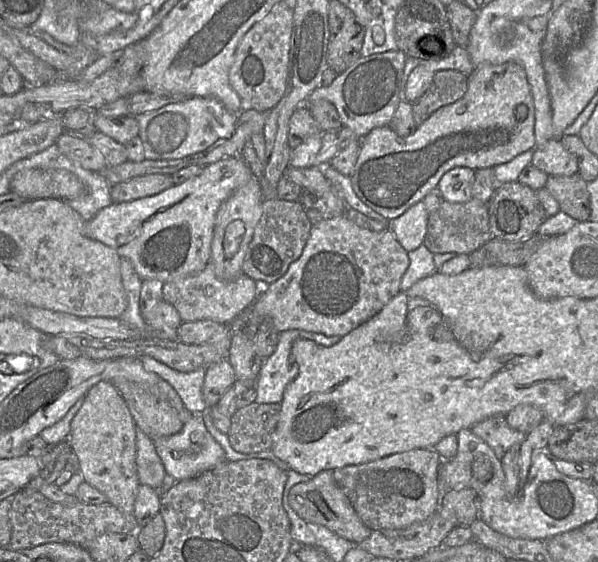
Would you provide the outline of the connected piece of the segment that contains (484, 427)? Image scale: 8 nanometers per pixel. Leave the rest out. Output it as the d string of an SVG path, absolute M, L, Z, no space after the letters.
M505 416L489 417L471 427L472 432L483 439L500 460L513 445L521 444L526 437L525 433L510 427Z

